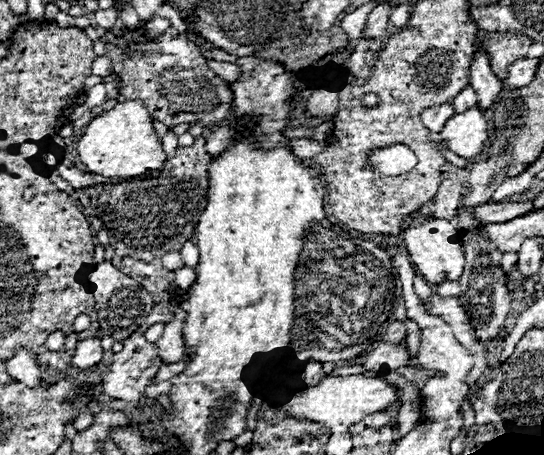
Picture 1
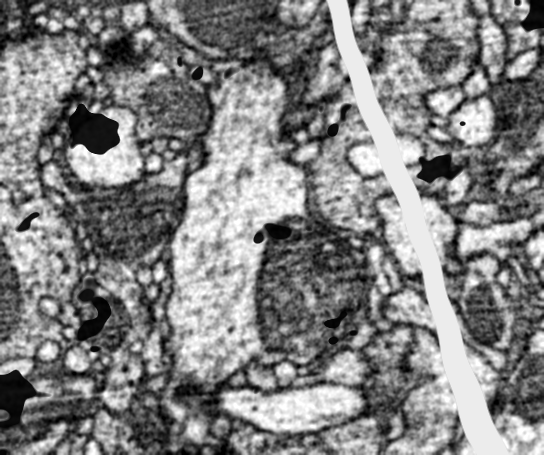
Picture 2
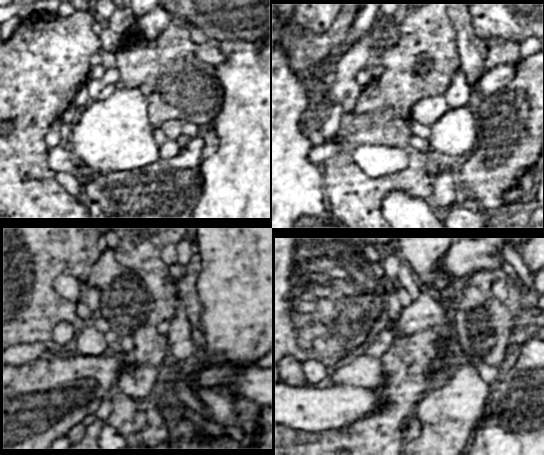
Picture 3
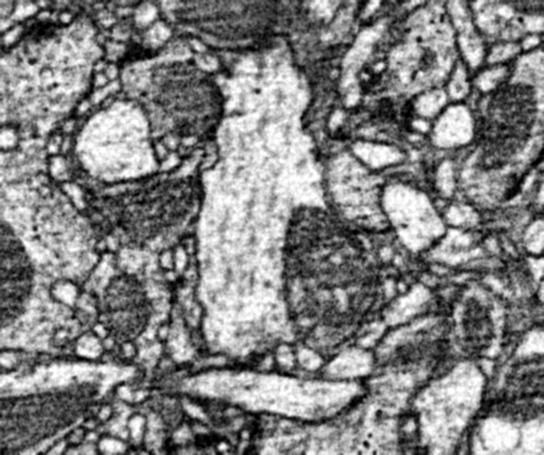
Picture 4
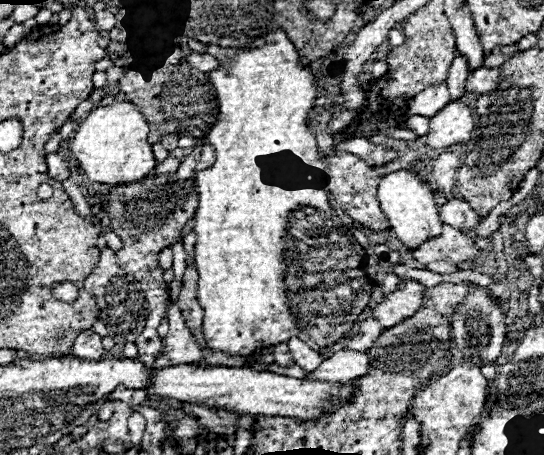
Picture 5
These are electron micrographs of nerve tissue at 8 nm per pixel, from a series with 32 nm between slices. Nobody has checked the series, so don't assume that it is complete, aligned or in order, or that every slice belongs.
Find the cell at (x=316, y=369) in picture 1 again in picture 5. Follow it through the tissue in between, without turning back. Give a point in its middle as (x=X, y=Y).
(x=309, y=360)

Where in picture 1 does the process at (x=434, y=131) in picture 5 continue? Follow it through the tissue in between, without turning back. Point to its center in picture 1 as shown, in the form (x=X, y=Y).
(x=468, y=133)

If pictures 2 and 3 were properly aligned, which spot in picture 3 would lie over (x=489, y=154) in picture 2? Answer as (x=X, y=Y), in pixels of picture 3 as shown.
(x=473, y=165)

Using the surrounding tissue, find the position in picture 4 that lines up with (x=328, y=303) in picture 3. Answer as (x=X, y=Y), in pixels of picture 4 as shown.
(x=325, y=293)

